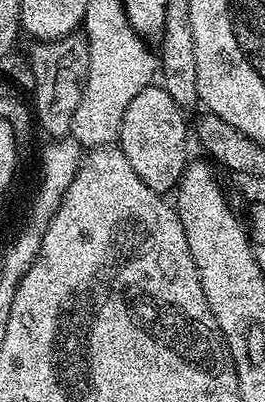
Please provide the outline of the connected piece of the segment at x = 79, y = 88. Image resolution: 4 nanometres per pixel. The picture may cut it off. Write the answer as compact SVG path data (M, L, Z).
M84 34L64 35L61 39L37 41L32 44L33 52L29 63L33 66L33 79L37 82L37 91L41 95L51 95L51 99L41 115L36 116L35 123L49 134L50 140L63 139L69 135L73 124L75 109L83 97L83 89L89 72L89 43Z

